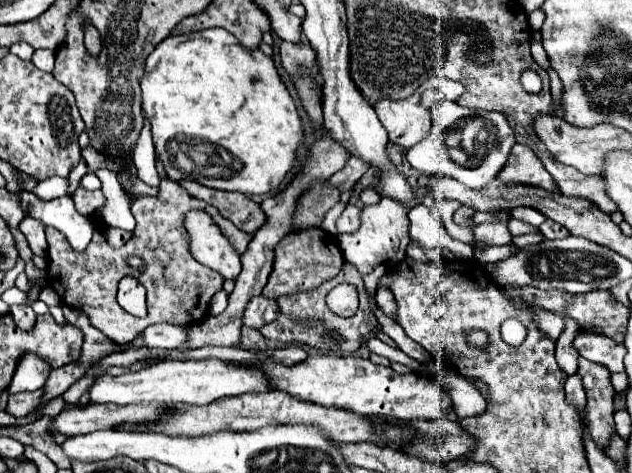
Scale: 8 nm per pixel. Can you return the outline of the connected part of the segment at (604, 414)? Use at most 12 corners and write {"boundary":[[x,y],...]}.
{"boundary":[[579,358],[585,424],[605,452],[615,436],[615,390],[605,366]]}

